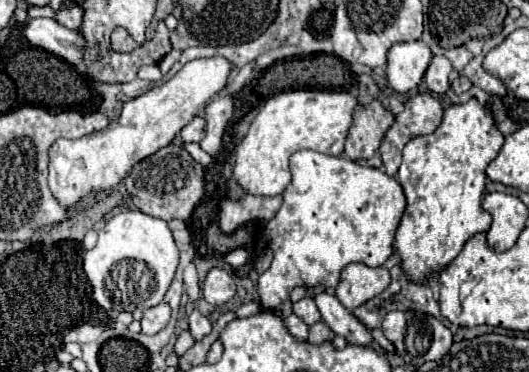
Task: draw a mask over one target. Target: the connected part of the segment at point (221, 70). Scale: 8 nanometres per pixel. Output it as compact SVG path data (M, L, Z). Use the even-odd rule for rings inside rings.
M205 57L185 63L175 77L155 85L147 93L127 101L117 119L101 131L93 131L79 139L57 139L49 151L49 187L55 199L75 209L83 195L89 191L105 191L129 175L133 163L153 155L169 145L173 137L227 85L233 65L225 57Z

